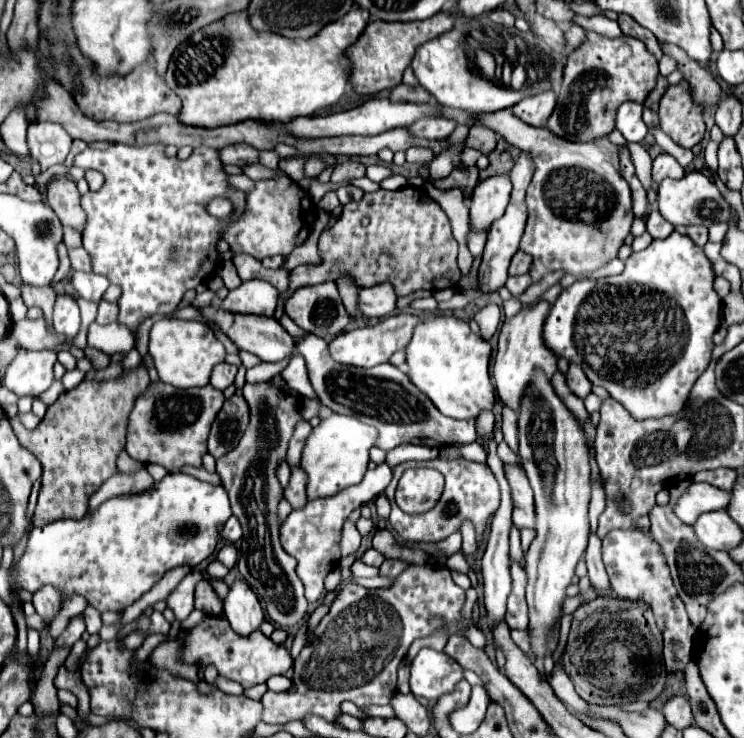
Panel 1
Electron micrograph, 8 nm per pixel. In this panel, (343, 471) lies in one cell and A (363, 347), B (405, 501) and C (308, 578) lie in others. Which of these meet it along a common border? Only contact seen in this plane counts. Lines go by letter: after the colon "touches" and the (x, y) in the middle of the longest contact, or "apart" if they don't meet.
A: apart
B: apart
C: touches (340, 490)

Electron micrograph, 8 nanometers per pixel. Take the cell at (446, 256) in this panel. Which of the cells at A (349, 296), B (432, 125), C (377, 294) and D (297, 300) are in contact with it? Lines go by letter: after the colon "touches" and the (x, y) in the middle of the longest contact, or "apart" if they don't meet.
A: touches (352, 284)
B: apart
C: touches (382, 282)
D: touches (310, 284)

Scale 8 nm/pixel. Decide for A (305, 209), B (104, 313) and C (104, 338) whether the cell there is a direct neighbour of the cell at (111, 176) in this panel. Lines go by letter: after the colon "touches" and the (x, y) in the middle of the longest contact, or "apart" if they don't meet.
A: touches (206, 202)
B: touches (118, 311)
C: touches (127, 326)

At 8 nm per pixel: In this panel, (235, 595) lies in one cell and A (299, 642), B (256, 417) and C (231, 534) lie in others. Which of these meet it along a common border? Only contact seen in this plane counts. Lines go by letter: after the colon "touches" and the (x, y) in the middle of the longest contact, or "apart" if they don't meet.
A: apart
B: touches (256, 595)
C: apart

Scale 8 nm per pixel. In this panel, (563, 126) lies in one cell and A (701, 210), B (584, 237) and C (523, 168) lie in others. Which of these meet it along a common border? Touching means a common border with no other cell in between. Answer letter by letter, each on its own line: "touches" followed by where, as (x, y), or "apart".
A: apart
B: touches (574, 139)
C: apart

